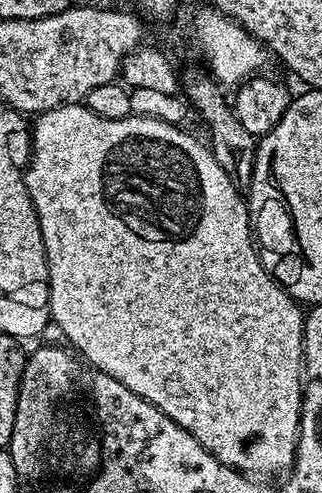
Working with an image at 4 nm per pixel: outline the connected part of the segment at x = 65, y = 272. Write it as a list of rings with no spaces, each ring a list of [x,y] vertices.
[[[79,103],[76,105],[61,105],[47,113],[39,113],[33,118],[33,121],[34,154],[30,157],[30,166],[25,166],[24,176],[26,178],[26,186],[28,187],[28,195],[36,207],[36,215],[40,223],[40,235],[44,239],[44,251],[46,252],[46,262],[48,263],[48,279],[50,280],[50,316],[53,324],[55,326],[58,324],[59,331],[71,341],[69,344],[79,354],[82,352],[94,364],[93,368],[97,372],[112,375],[112,379],[124,383],[124,387],[128,387],[128,391],[140,395],[140,399],[152,403],[157,409],[164,411],[164,415],[168,415],[168,419],[172,419],[180,427],[184,427],[184,431],[191,433],[220,463],[224,463],[228,467],[238,470],[239,473],[247,475],[282,472],[282,474],[285,474],[293,469],[294,457],[298,454],[298,432],[300,431],[300,419],[302,418],[302,386],[304,384],[302,327],[304,324],[304,309],[293,297],[288,296],[285,289],[262,266],[262,258],[259,250],[256,248],[255,238],[252,236],[248,201],[243,194],[242,197],[238,194],[241,193],[239,186],[230,180],[229,175],[224,171],[224,167],[220,167],[220,163],[216,163],[214,154],[210,152],[203,142],[201,145],[192,134],[185,133],[185,128],[169,125],[160,119],[136,117],[133,115],[124,119],[100,119],[100,115],[96,115],[92,110],[86,108],[85,104]]]

